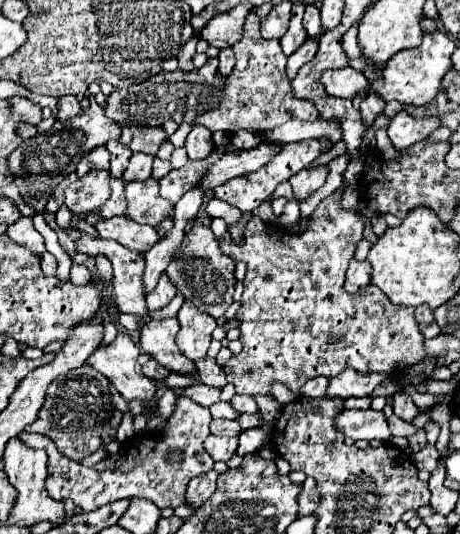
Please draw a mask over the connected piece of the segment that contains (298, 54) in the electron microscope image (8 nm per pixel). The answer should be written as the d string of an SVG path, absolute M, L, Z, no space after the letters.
M307 39L307 41L289 57L289 61L287 61L287 77L289 77L289 81L295 79L297 71L299 71L305 63L309 63L309 61L315 57L315 53L317 53L317 41Z

